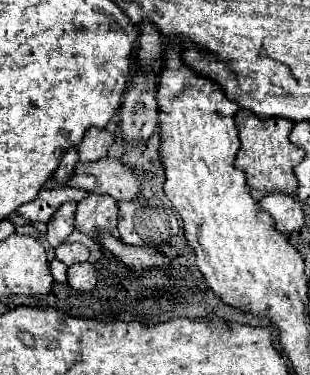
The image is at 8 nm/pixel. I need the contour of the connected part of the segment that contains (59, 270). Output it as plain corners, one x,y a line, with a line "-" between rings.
57,259
50,263
50,272
57,282
67,283
67,269
67,266

